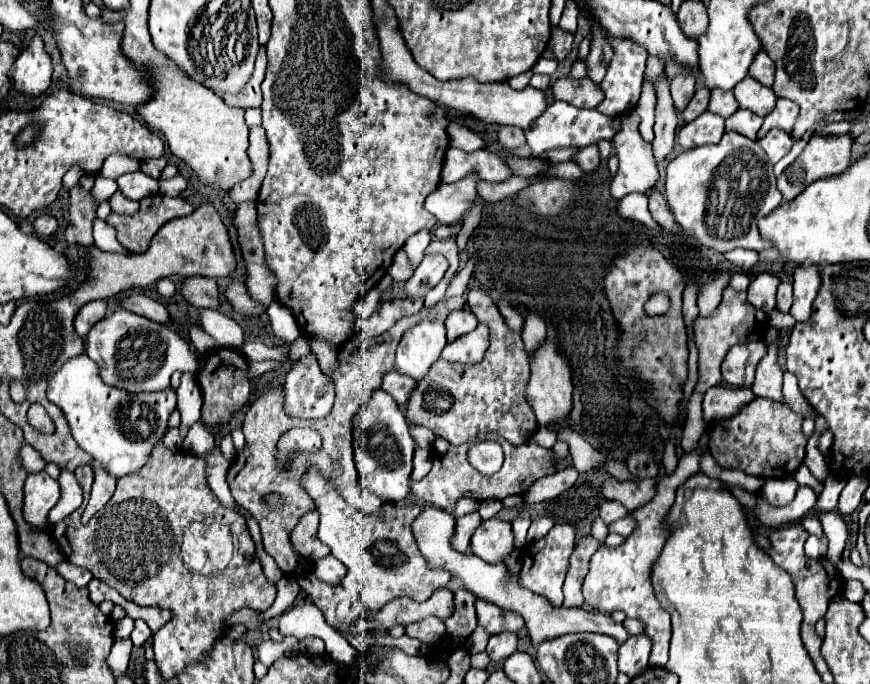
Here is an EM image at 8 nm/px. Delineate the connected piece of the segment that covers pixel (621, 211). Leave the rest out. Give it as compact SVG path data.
M631 193L624 197L617 205L618 215L632 218L648 226L650 235L658 235L660 227L651 217L648 209L648 196L641 193Z

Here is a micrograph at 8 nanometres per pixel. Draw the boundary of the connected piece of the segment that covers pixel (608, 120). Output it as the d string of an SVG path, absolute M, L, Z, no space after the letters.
M554 101L530 125L530 129L524 131L524 137L526 137L526 145L534 151L534 155L540 155L544 151L558 149L558 147L586 147L586 145L594 145L602 139L612 141L616 131L620 131L619 116L609 117L596 111L596 109L576 109L572 105L566 105L564 101Z

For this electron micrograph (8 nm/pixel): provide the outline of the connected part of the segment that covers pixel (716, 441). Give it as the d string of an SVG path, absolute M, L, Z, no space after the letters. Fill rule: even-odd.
M754 397L734 417L708 423L706 427L708 447L712 457L722 467L740 469L746 475L754 475L760 479L794 475L796 469L802 465L804 449L808 441L800 425L802 425L802 417L794 413L790 407L776 403L772 399Z

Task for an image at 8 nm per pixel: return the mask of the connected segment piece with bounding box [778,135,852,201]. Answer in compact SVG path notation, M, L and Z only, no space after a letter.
M814 135L808 145L804 147L804 151L800 153L800 157L782 171L782 175L778 177L778 189L784 195L784 201L792 201L796 195L800 195L810 183L824 179L824 177L832 177L832 175L840 175L842 171L848 169L850 165L850 147L852 147L852 139L850 135L828 135L828 137L820 137Z

